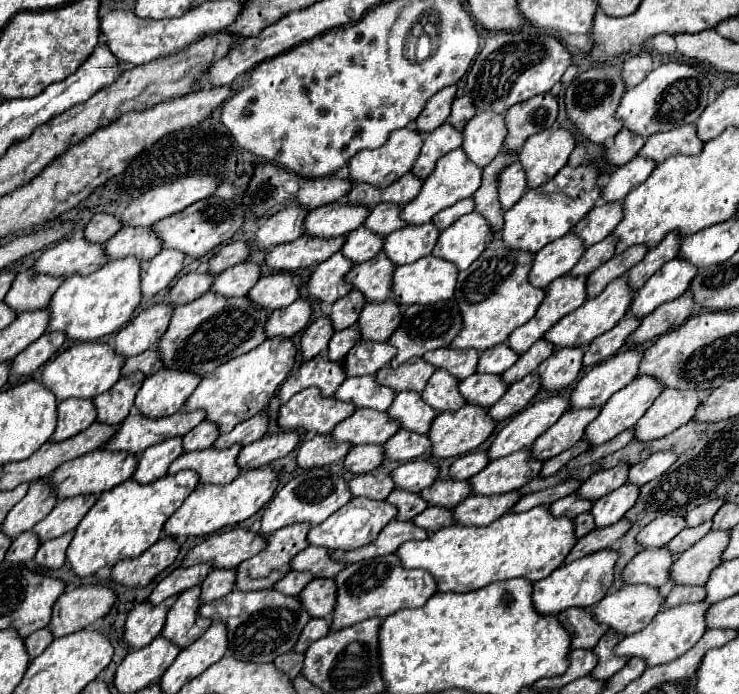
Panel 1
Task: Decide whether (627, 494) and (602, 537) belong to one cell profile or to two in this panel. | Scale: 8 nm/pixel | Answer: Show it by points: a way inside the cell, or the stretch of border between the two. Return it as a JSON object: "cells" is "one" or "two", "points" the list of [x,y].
{"cells":"two","points":[[595,528],[606,528],[607,526],[611,526],[611,524],[619,523],[619,520],[622,520],[625,517]]}

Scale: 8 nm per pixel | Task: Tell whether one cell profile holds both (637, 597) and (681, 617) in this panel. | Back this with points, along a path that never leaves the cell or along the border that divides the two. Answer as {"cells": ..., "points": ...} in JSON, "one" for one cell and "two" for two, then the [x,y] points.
{"cells":"two","points":[[621,638],[643,630],[663,609]]}

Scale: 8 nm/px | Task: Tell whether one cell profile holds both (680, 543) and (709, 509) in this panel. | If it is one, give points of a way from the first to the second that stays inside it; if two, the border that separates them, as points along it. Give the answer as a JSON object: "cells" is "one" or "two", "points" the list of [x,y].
{"cells":"two","points":[[686,527],[690,529],[696,528],[697,526],[703,525],[705,522],[712,521]]}

